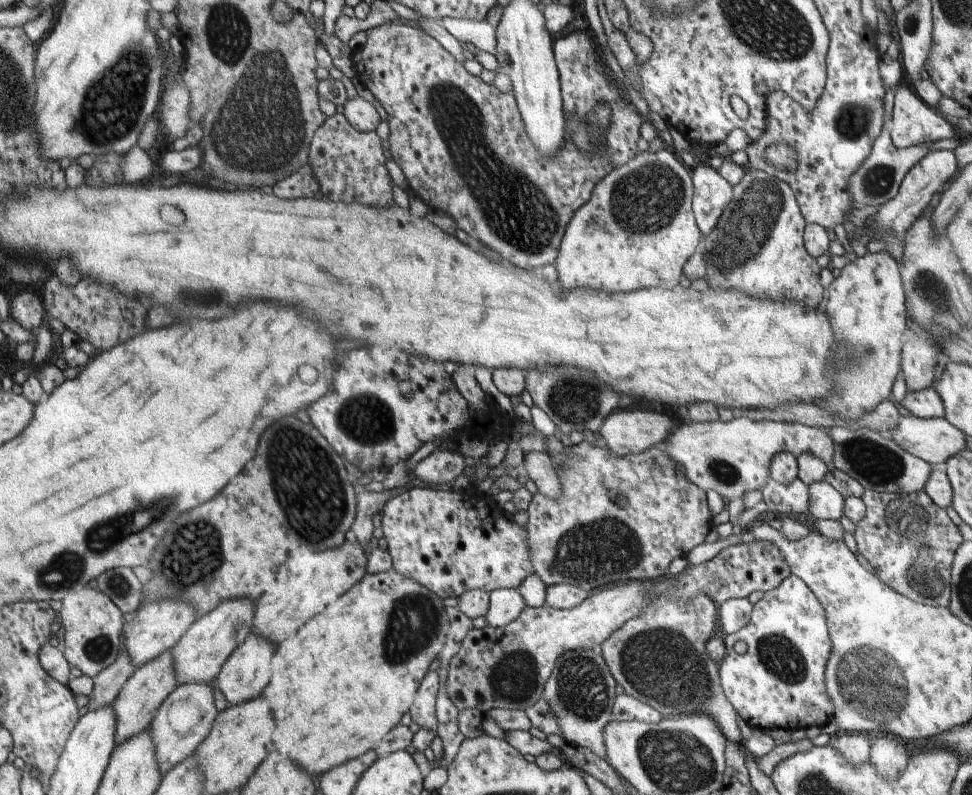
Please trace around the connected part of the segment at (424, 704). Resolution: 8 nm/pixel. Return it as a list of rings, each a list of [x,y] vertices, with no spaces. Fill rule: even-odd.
[[[438,670],[429,671],[417,692],[413,706],[409,708],[410,716],[418,726],[438,735],[439,722],[437,720],[437,696],[442,687],[442,680]]]

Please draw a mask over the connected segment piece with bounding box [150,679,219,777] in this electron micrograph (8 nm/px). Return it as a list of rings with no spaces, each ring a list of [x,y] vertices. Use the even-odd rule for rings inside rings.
[[[216,679],[210,683],[184,683],[178,684],[176,690],[161,704],[156,718],[152,720],[150,732],[155,740],[159,769],[162,777],[168,774],[172,767],[176,767],[184,759],[188,759],[195,750],[209,736],[219,711],[214,705],[213,688]]]

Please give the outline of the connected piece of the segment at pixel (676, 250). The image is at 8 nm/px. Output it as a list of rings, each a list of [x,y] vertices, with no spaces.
[[[663,149],[659,152],[650,152],[650,150],[638,151],[634,158],[617,166],[611,173],[608,173],[601,182],[594,188],[591,199],[588,203],[585,203],[576,214],[573,216],[572,222],[569,223],[568,230],[565,232],[564,240],[562,240],[560,254],[555,260],[556,268],[558,269],[558,282],[564,288],[588,288],[593,291],[604,292],[632,292],[632,290],[647,289],[648,287],[673,287],[680,282],[682,278],[682,272],[684,265],[688,262],[692,253],[696,253],[696,246],[700,242],[700,238],[703,234],[700,232],[698,225],[696,224],[693,210],[693,180],[692,171],[682,161],[678,161],[674,156],[674,150]]]

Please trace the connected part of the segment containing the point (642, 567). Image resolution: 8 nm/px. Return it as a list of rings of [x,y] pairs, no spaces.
[[[583,440],[577,445],[567,443],[564,450],[570,456],[559,469],[555,469],[561,484],[561,495],[551,499],[538,492],[533,496],[527,508],[529,518],[526,528],[529,530],[531,559],[535,566],[534,574],[538,575],[547,586],[560,583],[575,584],[581,589],[585,589],[587,593],[590,593],[606,586],[629,581],[656,582],[669,576],[668,566],[670,566],[670,562],[674,558],[678,558],[678,556],[684,557],[692,548],[706,540],[706,534],[708,534],[712,527],[712,516],[708,509],[706,492],[697,484],[688,480],[686,475],[683,475],[683,472],[673,463],[670,455],[667,455],[662,450],[662,446],[652,447],[638,454],[620,456],[608,446],[592,446]]]

